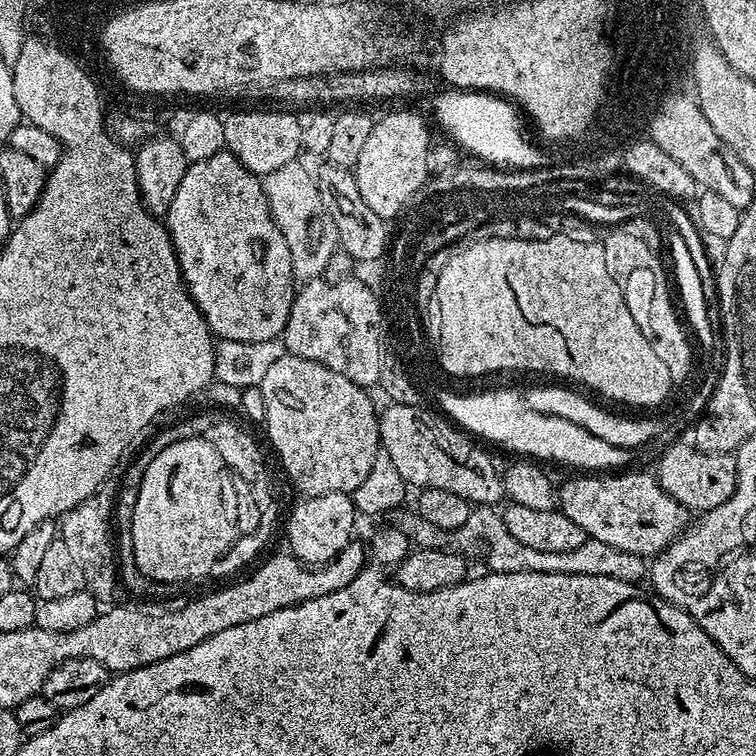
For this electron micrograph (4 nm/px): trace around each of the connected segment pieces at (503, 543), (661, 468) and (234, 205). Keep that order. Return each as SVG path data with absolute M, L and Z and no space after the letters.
M401 506L390 509L386 520L391 527L399 530L417 549L442 550L450 554L458 554L471 558L475 552L484 555L485 569L488 572L502 574L518 574L519 572L549 572L550 574L590 574L602 578L618 578L618 582L639 585L640 579L646 576L645 557L630 554L630 550L618 550L618 546L606 546L606 542L585 539L582 546L575 550L566 550L566 554L550 554L543 550L534 550L525 546L510 534L504 525L503 515L492 506L473 507L470 518L458 526L458 530L438 530L438 526L426 522L411 507Z
M691 442L670 445L661 454L660 465L654 468L654 475L670 498L696 514L722 506L722 502L726 502L736 489L735 459L726 452L703 452Z
M227 150L210 158L191 161L186 174L182 174L174 202L170 202L166 227L184 285L206 318L213 337L238 342L266 342L283 333L286 318L290 318L292 299L298 291L298 281L292 275L290 246L286 246L286 238L282 238L282 230L278 230L274 222L261 177L246 170L246 166Z

